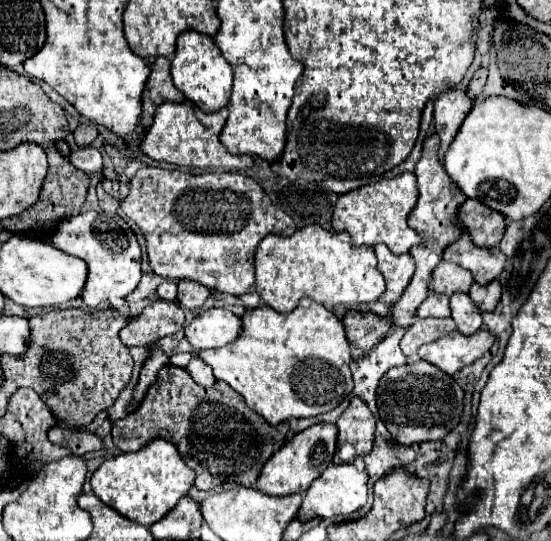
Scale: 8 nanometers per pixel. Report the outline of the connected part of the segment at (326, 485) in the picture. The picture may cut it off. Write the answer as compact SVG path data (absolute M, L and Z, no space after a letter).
M332 464L306 490L304 502L298 510L298 518L302 522L308 522L314 516L330 518L330 516L336 516L336 514L352 514L352 512L356 512L358 508L362 508L366 504L366 490L368 490L366 484L368 484L366 470L360 472L360 470L356 470L354 464Z

